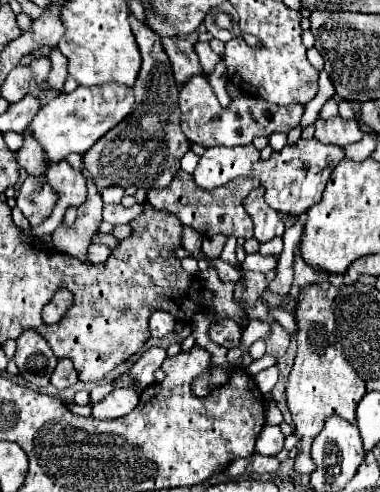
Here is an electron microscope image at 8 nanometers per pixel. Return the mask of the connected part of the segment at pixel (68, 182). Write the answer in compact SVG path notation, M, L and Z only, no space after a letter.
M66 160L50 164L46 170L46 178L48 182L52 182L52 188L58 192L58 202L50 214L50 218L36 228L30 228L32 236L36 238L44 238L48 234L52 234L64 218L64 212L68 208L78 208L84 200L86 200L86 178L74 170L70 164L66 164Z

